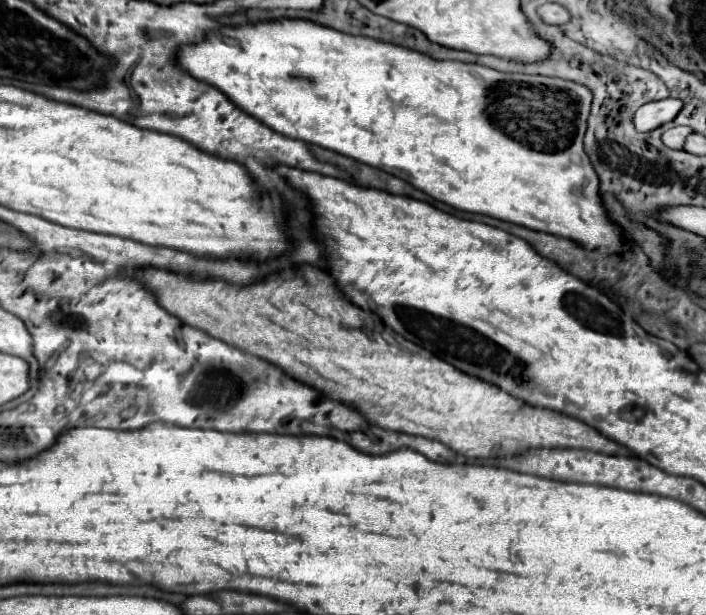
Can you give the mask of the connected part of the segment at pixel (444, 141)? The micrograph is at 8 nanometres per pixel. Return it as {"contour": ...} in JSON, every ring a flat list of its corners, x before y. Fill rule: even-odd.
{"contour":[[271,19,271,21,259,21,259,23,245,23,245,25,233,25,233,27,221,27,219,31,207,33,197,43,187,43,179,49,175,63,179,63,179,69,187,71,197,81,203,81,215,89,219,89,223,95,227,95,237,107,241,107,245,113,253,115,261,123,269,125,277,133,299,139,305,143,319,145,323,149,337,151,341,155,347,155,351,159,357,159,361,163,367,163,371,167,383,169,395,177,401,177,403,181,415,185,417,189,429,193,433,199,443,201,455,209,469,211,469,213,481,213,495,219,511,221,535,231,545,231,561,237,569,237,573,241,579,241,583,247,591,249,619,249,619,245,625,245,625,239,621,237,621,231,607,219,605,209,601,205,599,193,597,193,597,177,591,169,591,163,587,161,587,155,583,151,583,137,587,133,587,117,591,113,593,93,589,87,559,79,559,77,547,77,547,75,527,75,527,73,501,73,491,67,483,65,471,65,461,61,437,61,431,59,425,53,419,53,409,47,377,41,373,37,359,37,341,33,337,29,317,25,315,21,307,19]]}

